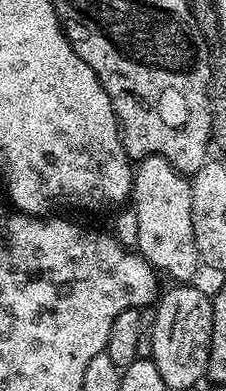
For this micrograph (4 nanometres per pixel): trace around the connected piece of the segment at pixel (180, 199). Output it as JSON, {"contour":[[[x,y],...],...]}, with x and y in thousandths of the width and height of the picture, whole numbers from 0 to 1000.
{"contour":[[[655,396],[650,404],[619,409],[619,414],[602,419],[588,440],[588,496],[580,501],[580,524],[597,535],[597,555],[615,555],[615,616],[606,619],[602,639],[677,683],[681,693],[708,698],[717,706],[752,703],[752,708],[765,711],[765,719],[850,716],[836,711],[867,698],[872,683],[881,685],[858,578],[845,565],[845,488],[841,460],[805,448],[801,440],[774,435],[774,430],[765,430],[765,425],[721,402],[704,402],[699,396]]]}

